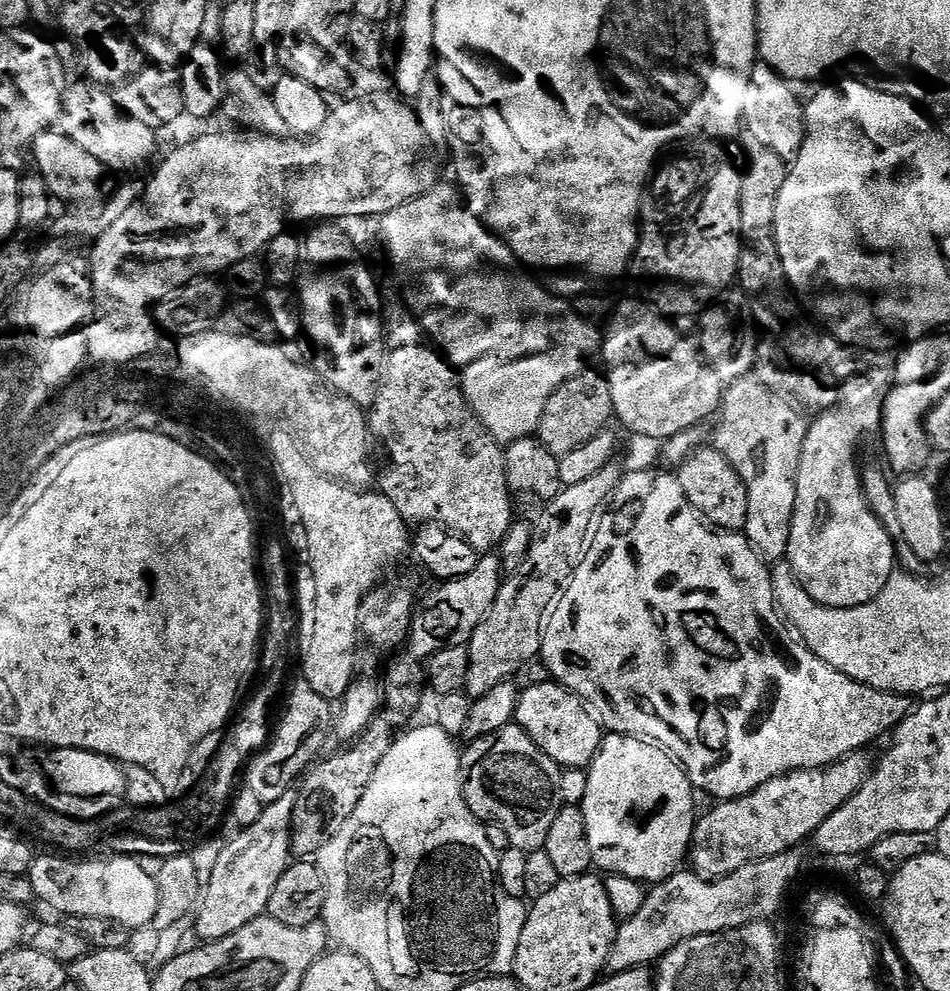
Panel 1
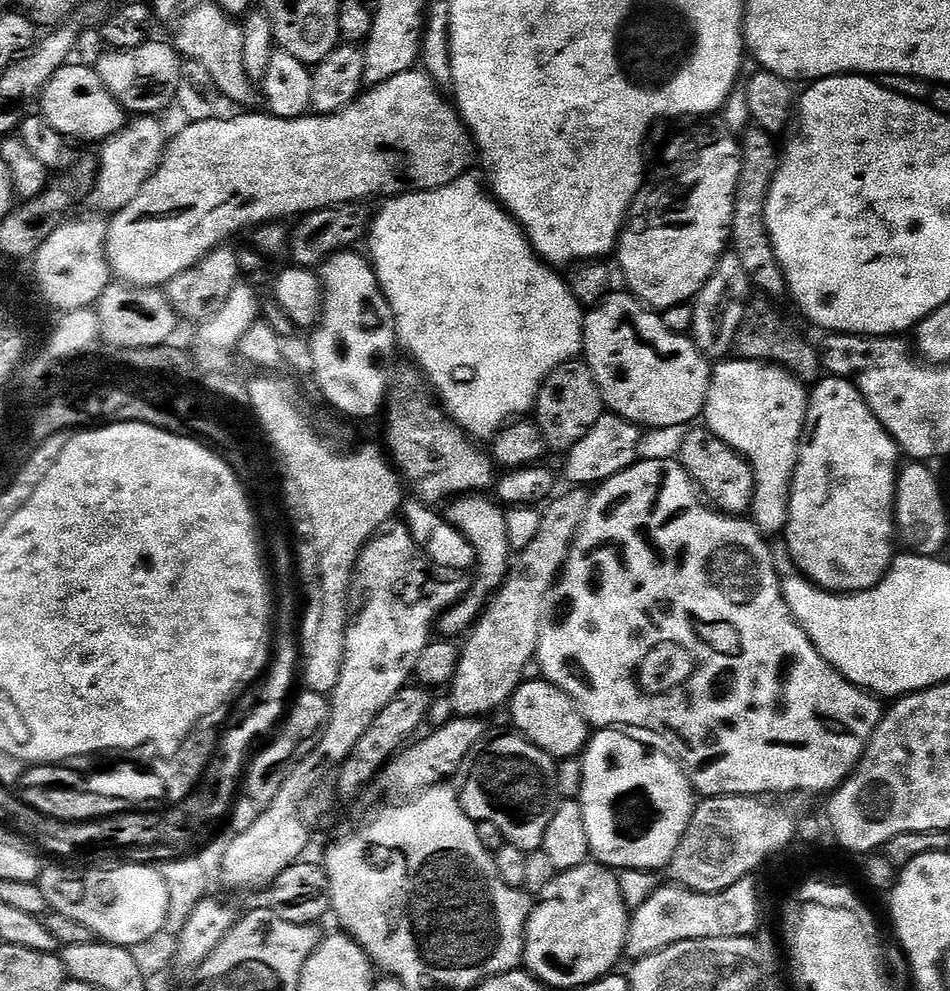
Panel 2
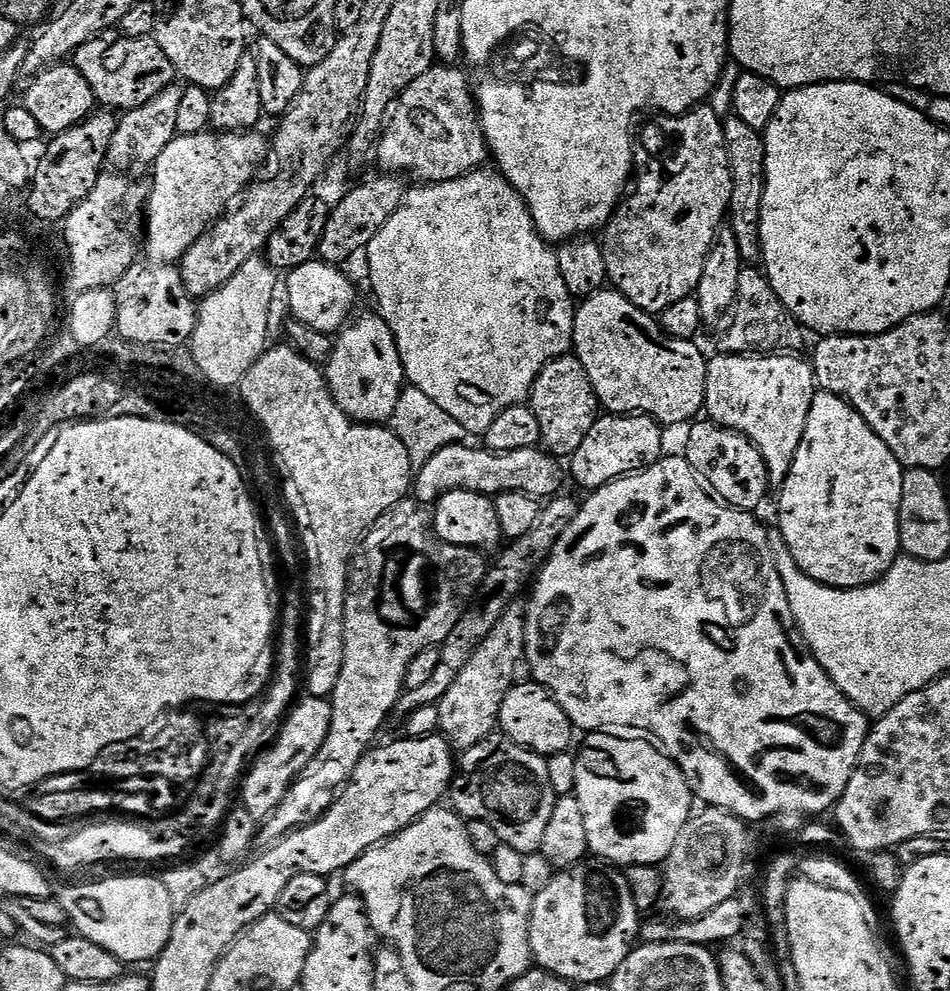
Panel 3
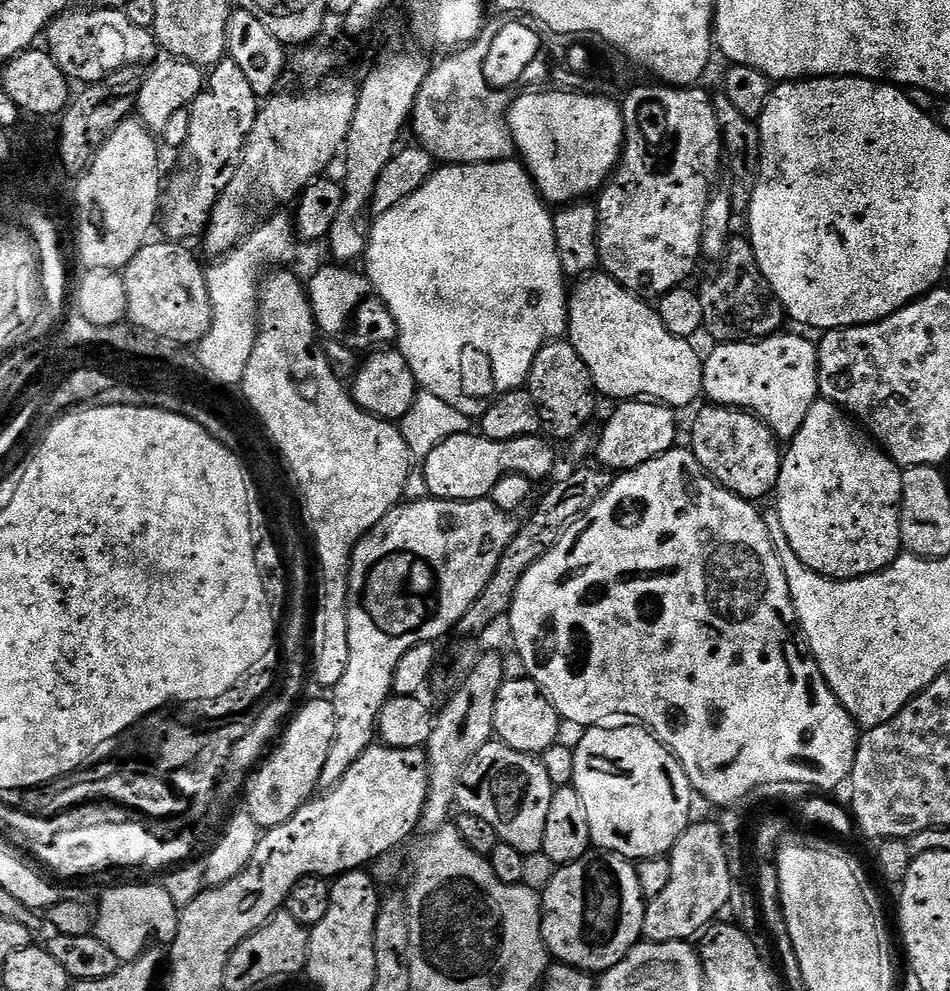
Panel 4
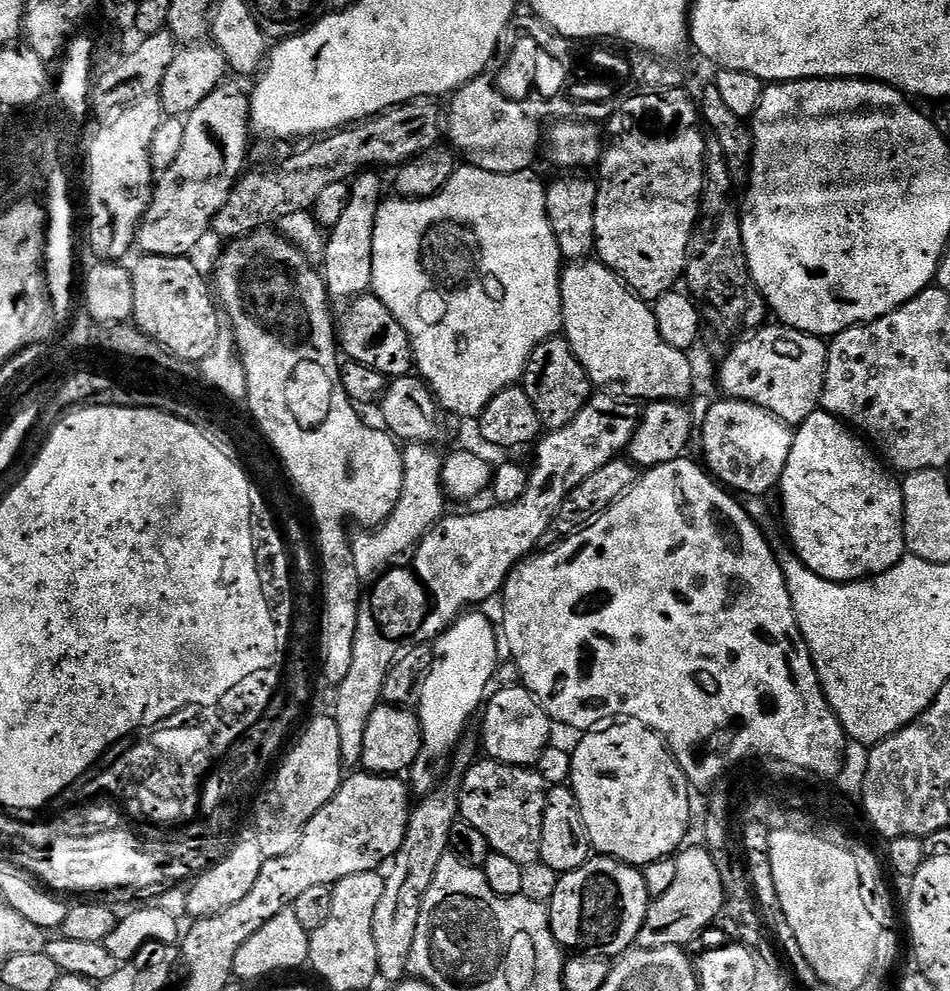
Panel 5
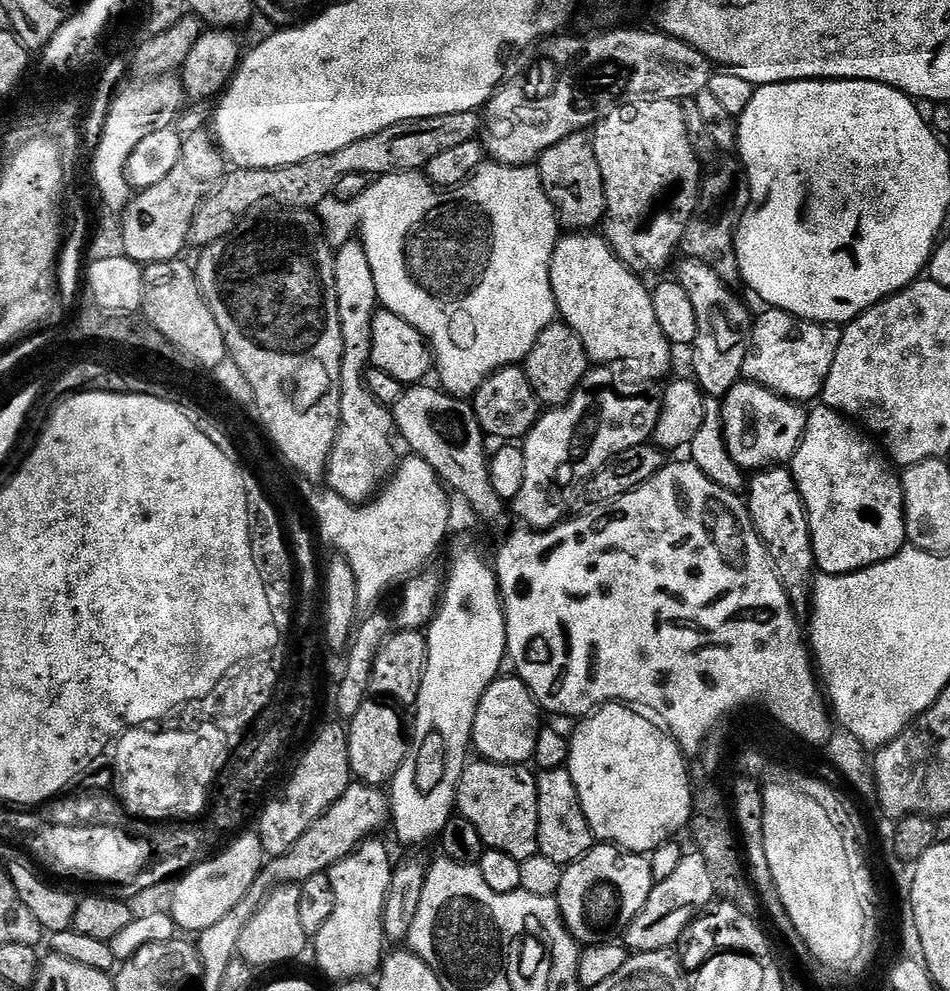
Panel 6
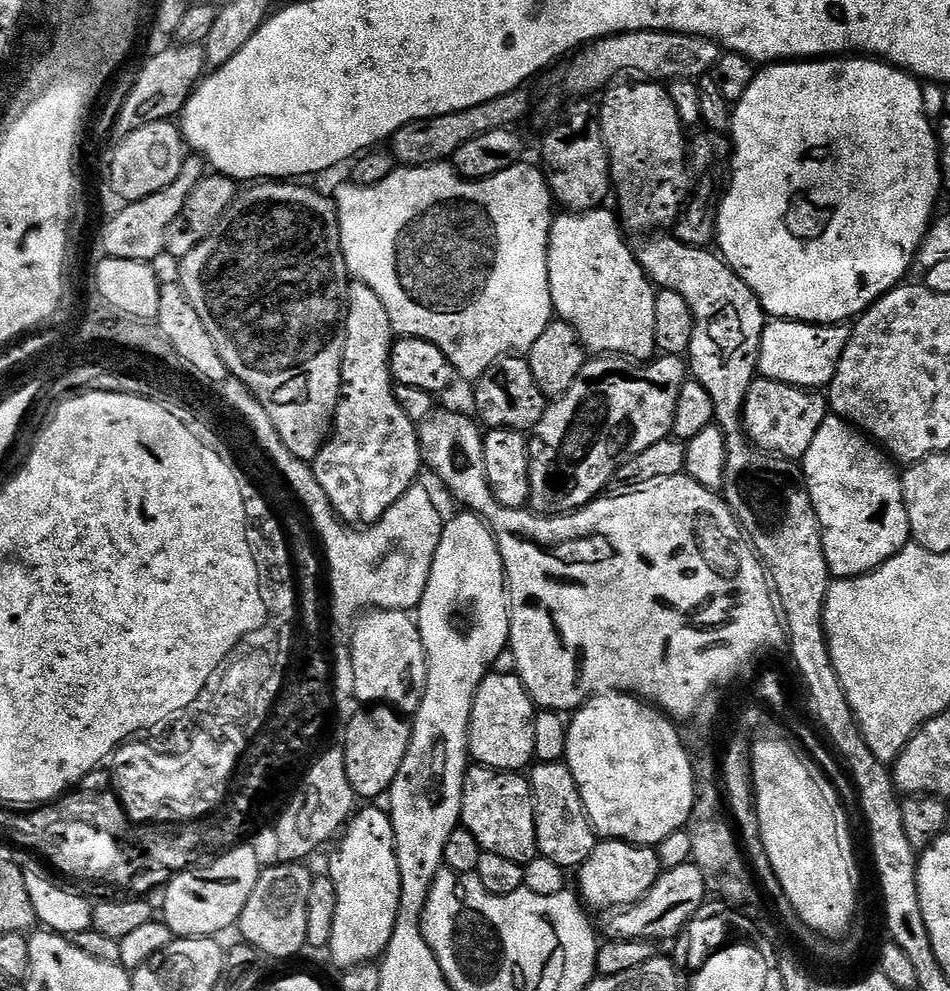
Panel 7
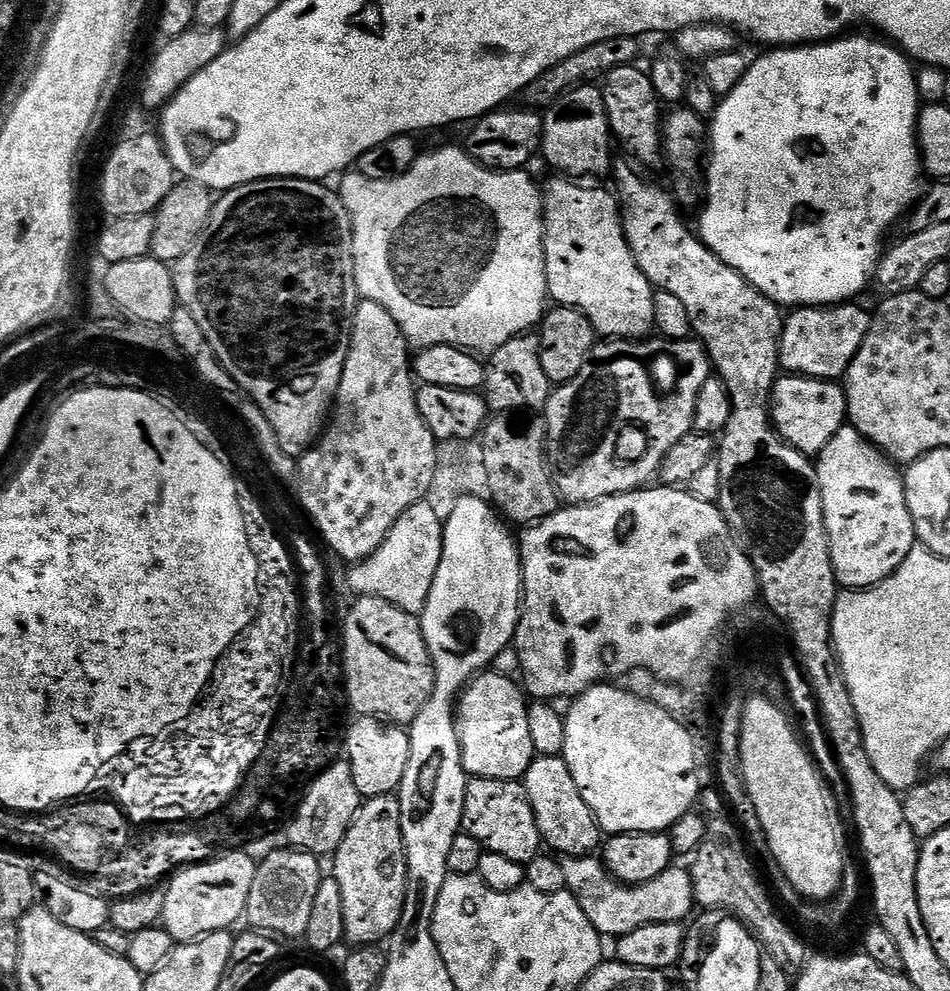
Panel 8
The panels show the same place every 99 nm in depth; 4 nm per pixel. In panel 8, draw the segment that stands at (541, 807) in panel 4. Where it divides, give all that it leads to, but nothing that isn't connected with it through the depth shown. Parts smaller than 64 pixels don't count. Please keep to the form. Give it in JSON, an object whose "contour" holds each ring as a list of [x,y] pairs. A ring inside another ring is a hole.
{"contour":[[[469,779],[466,798],[464,799],[463,831],[470,838],[474,838],[485,852],[500,854],[510,862],[518,862],[527,866],[535,856],[541,855],[542,841],[538,822],[534,818],[534,810],[526,798],[523,783],[518,780],[477,780]]]}

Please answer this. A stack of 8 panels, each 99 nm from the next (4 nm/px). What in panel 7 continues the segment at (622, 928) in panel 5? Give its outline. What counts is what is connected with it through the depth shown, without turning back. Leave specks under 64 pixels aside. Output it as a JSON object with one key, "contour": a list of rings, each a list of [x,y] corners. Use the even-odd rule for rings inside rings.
{"contour":[[[608,838],[597,843],[594,854],[590,854],[587,862],[580,865],[578,892],[589,909],[624,910],[639,902],[652,889],[661,871],[660,857],[655,847],[637,846],[626,840]]]}

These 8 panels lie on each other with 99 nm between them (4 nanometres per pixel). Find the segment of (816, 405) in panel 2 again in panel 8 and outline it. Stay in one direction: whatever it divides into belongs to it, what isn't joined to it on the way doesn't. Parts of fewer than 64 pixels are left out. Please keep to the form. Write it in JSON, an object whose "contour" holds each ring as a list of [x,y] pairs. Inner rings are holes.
{"contour":[[[845,426],[826,442],[820,455],[815,457],[816,477],[822,494],[824,525],[828,531],[828,549],[832,555],[832,565],[836,583],[841,589],[855,590],[872,588],[881,584],[902,562],[906,554],[917,547],[918,541],[910,510],[906,506],[904,478],[901,469],[889,460],[876,445],[870,443],[857,428]]]}

